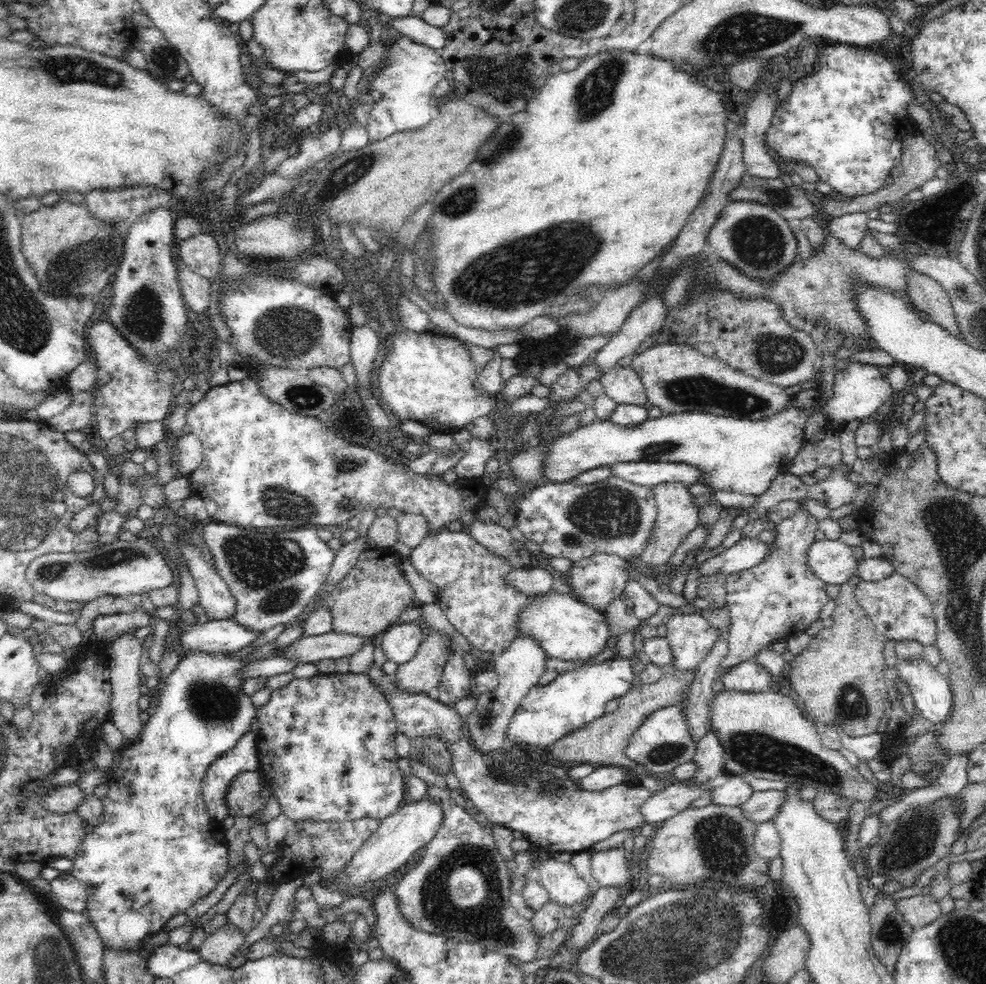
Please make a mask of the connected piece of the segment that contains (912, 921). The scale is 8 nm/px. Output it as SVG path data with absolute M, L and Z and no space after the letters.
M930 894L897 900L897 909L913 929L934 922L942 914L938 900Z

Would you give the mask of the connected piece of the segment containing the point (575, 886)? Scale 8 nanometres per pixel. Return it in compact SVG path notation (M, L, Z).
M550 856L541 861L538 872L550 902L577 908L589 894L588 884L578 877L570 862L559 862Z

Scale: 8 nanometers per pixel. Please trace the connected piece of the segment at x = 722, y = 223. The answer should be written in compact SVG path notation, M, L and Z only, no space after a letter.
M730 201L716 219L707 236L707 242L720 259L734 264L748 276L772 280L784 266L796 258L797 246L792 224L770 206L753 201Z

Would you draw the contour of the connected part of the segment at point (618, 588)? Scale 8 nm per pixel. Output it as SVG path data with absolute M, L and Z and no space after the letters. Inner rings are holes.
M592 554L590 558L584 558L576 561L570 568L570 576L568 586L575 594L575 598L580 602L592 607L598 613L605 613L609 608L609 604L620 597L625 590L629 578L625 572L626 559L620 558L615 554Z

